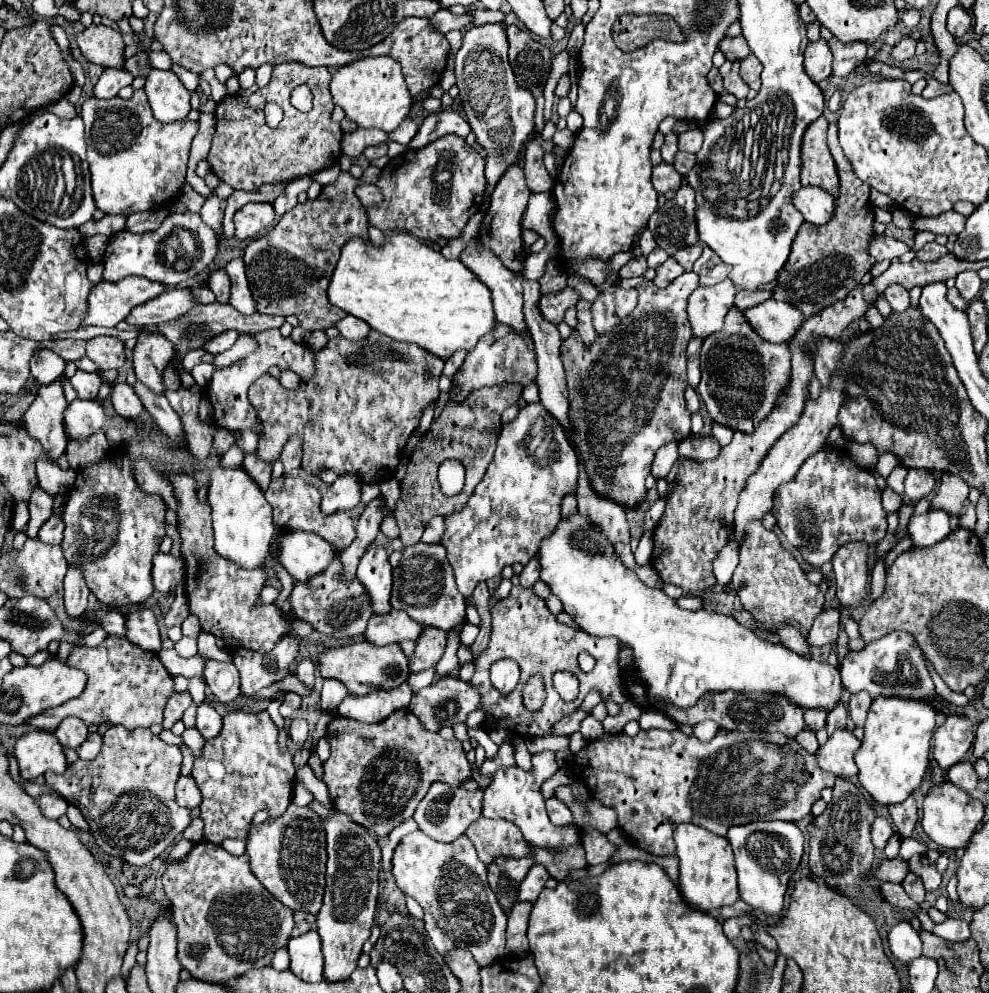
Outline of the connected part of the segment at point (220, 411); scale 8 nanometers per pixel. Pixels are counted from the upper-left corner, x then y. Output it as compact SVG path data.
M264 330L252 334L252 338L258 342L258 348L244 356L240 362L234 362L226 368L218 368L212 374L212 380L206 388L206 396L214 408L214 424L218 428L226 428L230 432L256 428L260 432L260 422L256 420L256 410L248 402L248 388L254 380L258 380L262 374L266 374L272 366L278 366L280 370L292 370L302 380L310 378L314 372L314 350L310 350L306 344L294 344L290 338L282 338L280 330Z

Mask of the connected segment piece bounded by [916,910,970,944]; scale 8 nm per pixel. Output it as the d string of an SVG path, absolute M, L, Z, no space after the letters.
M918 910L916 916L918 916L922 928L924 928L926 932L934 934L934 936L940 936L940 938L944 938L944 940L948 940L948 942L962 942L962 944L970 940L970 928L968 928L968 924L962 922L962 920L952 920L952 918L948 918L948 920L944 920L942 924L936 924L936 922L932 922L932 920L928 918L928 914L926 914L924 910Z

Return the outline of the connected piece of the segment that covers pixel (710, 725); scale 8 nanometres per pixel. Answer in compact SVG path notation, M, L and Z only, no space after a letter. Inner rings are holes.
M704 720L704 722L696 724L696 726L692 726L692 730L694 730L694 736L698 740L706 742L706 740L712 740L714 734L718 732L718 724L716 722L710 722L710 720Z

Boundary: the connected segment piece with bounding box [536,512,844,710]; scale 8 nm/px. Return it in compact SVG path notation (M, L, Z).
M574 512L568 518L562 518L558 522L558 526L552 530L552 534L542 540L536 556L540 558L540 580L550 588L550 592L554 596L560 598L564 612L572 616L572 620L580 626L580 630L584 630L584 632L588 632L592 636L602 636L602 638L614 636L620 642L624 642L626 646L630 646L634 650L634 656L636 656L636 666L638 666L640 680L646 684L646 688L650 688L652 696L666 696L666 704L674 704L674 706L680 706L680 708L690 708L704 694L708 694L708 692L724 692L724 690L730 690L730 688L734 692L776 692L776 694L784 694L792 702L800 704L802 708L826 708L826 710L832 710L840 702L840 694L844 692L844 688L842 688L840 672L838 672L836 666L830 666L828 662L816 662L816 660L812 660L808 656L798 656L796 652L788 650L784 644L772 644L772 642L768 642L764 638L758 638L752 630L740 626L732 616L724 616L724 614L716 614L716 612L708 612L708 610L696 610L694 612L694 610L682 610L682 608L678 608L676 602L672 598L668 598L662 590L654 590L654 588L648 588L646 584L642 584L638 580L638 576L634 574L634 570L630 570L630 568L626 568L622 564L622 560L616 556L610 540L600 532L600 528L596 524L588 524L588 520L584 520L584 516L580 516L578 512Z

